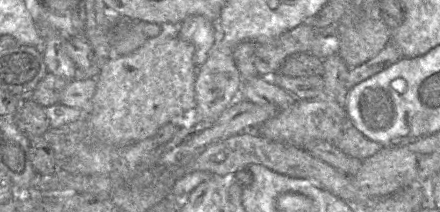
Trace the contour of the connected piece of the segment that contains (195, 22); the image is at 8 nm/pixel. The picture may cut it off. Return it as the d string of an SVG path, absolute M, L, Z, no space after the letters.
M190 16L179 25L178 36L193 44L194 62L201 67L212 49L218 28L218 22L211 21L204 16Z

